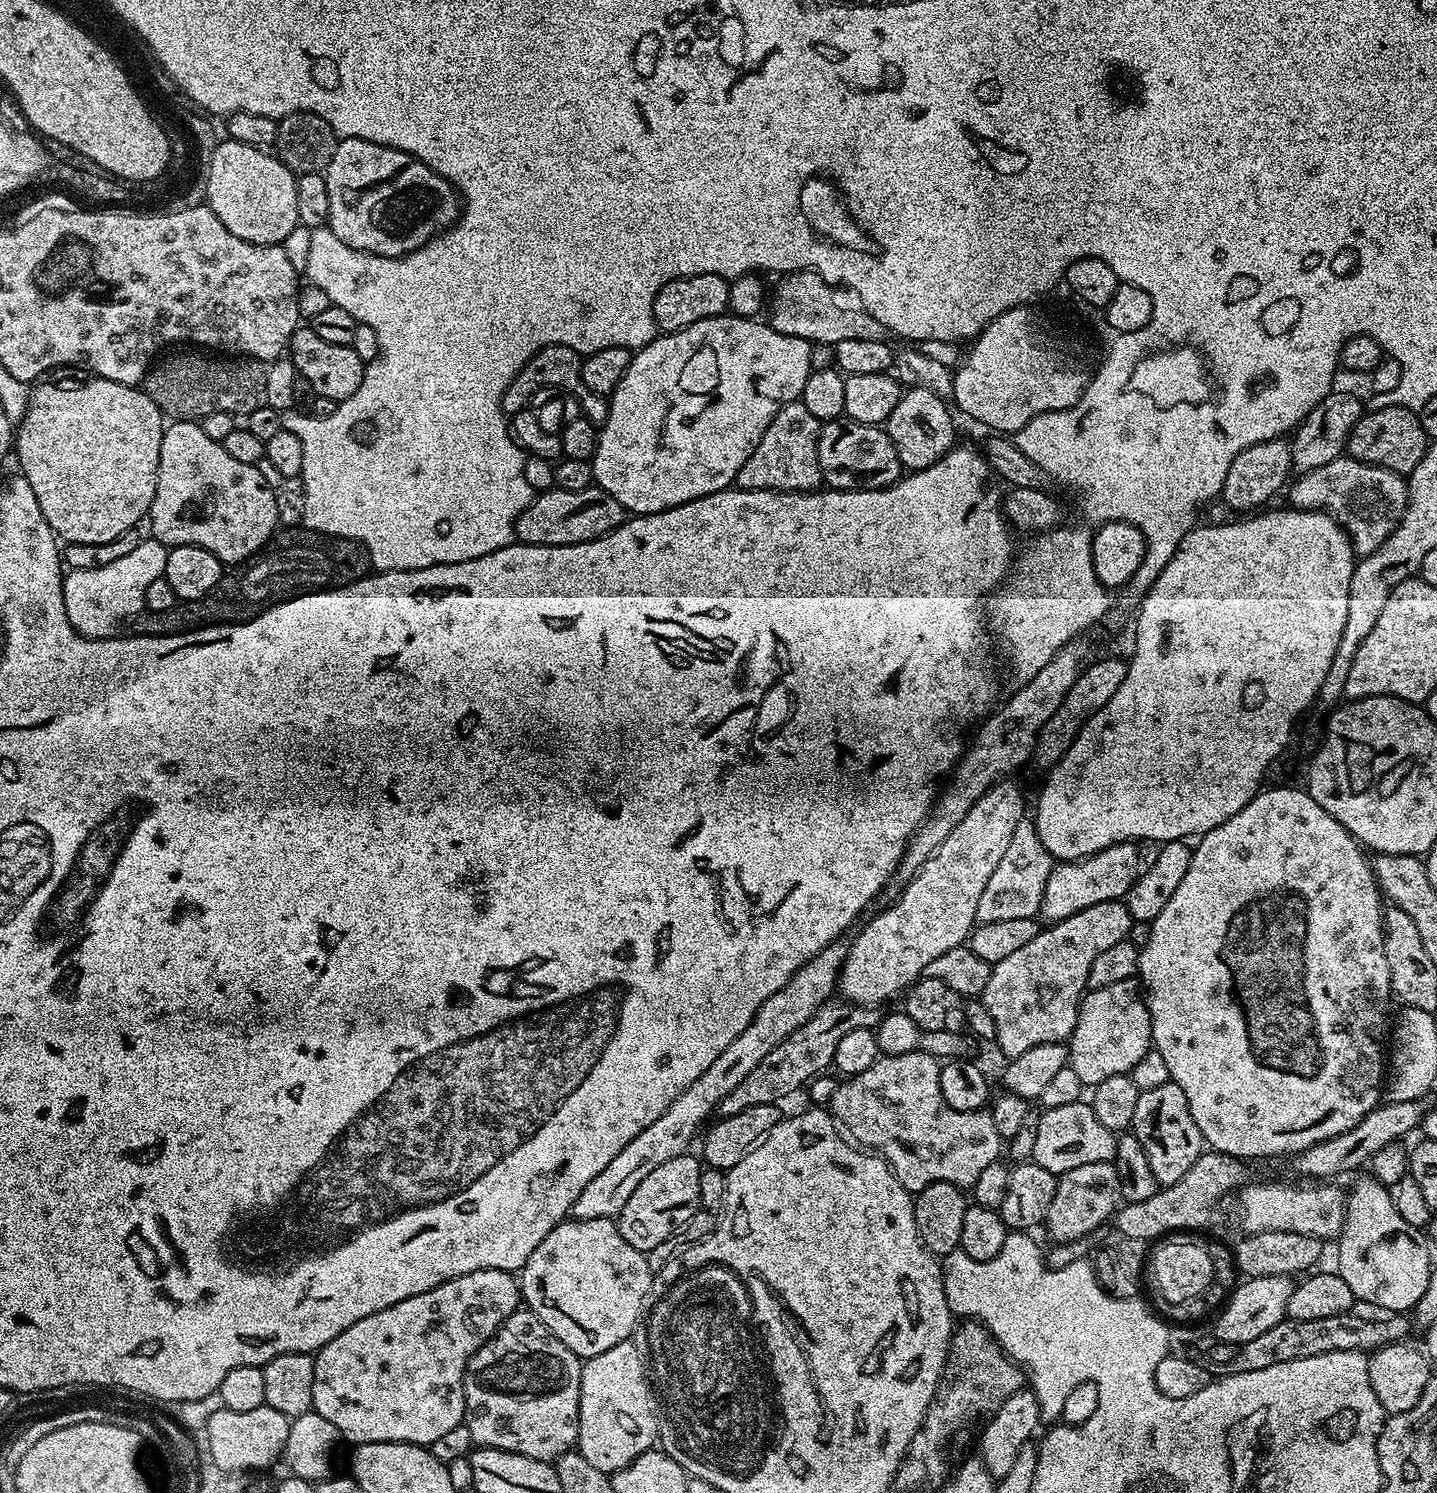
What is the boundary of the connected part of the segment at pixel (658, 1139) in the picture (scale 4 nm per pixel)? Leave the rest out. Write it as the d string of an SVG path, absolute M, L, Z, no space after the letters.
M843 943L826 946L814 959L803 964L790 978L790 982L786 982L786 986L778 990L778 994L766 998L758 1014L754 1014L750 1026L746 1026L746 1030L742 1030L742 1034L738 1034L738 1038L734 1038L734 1042L730 1042L730 1046L726 1046L726 1050L722 1050L722 1054L714 1058L714 1063L706 1069L706 1074L694 1078L694 1082L686 1086L686 1090L682 1090L682 1094L678 1094L678 1098L674 1098L674 1102L666 1106L665 1112L657 1120L650 1122L650 1126L646 1126L646 1130L642 1130L642 1134L638 1134L634 1142L629 1142L619 1154L614 1154L613 1160L606 1166L606 1170L602 1170L602 1174L594 1174L594 1178L586 1182L586 1190L582 1190L582 1194L578 1194L578 1202L574 1202L571 1219L611 1220L619 1217L630 1194L638 1190L639 1184L653 1170L658 1170L662 1162L670 1162L670 1158L685 1155L691 1149L688 1147L691 1146L696 1131L698 1136L705 1127L704 1119L715 1113L722 1098L726 1098L730 1090L734 1090L734 1086L738 1086L738 1082L742 1082L742 1078L746 1078L746 1074L750 1074L750 1070L754 1070L754 1066L758 1066L758 1062L762 1062L762 1058L766 1058L770 1050L774 1050L774 1046L786 1042L786 1038L790 1038L790 1034L794 1034L798 1026L806 1026L812 1015L833 999L840 983L840 968L847 957L848 950Z

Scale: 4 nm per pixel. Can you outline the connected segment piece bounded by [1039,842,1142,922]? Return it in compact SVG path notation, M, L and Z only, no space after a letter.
M1125 842L1123 844L1115 844L1106 850L1102 850L1093 856L1087 856L1075 862L1060 862L1055 865L1050 874L1050 878L1046 878L1046 890L1042 894L1042 902L1040 903L1039 915L1045 916L1045 921L1055 922L1057 920L1065 920L1074 914L1078 914L1082 910L1086 910L1086 906L1098 906L1098 902L1106 902L1107 900L1118 900L1127 896L1130 886L1136 877L1142 871L1142 863L1140 864L1140 852L1135 843Z

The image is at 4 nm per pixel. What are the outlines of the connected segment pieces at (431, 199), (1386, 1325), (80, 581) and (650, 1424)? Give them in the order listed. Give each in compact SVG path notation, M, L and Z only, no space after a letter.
M353 136L337 143L330 162L323 170L329 198L326 227L347 248L373 252L379 256L405 256L428 243L433 236L452 227L460 218L462 201L449 180L443 180L430 166L397 148L382 146Z
M1345 1314L1334 1318L1298 1318L1285 1319L1278 1326L1270 1326L1270 1330L1258 1334L1258 1338L1250 1341L1252 1348L1240 1356L1240 1368L1262 1370L1265 1366L1274 1366L1274 1362L1294 1362L1298 1358L1314 1358L1314 1354L1330 1354L1350 1350L1364 1352L1381 1348L1383 1344L1395 1344L1403 1341L1410 1332L1410 1320L1404 1314L1384 1314L1381 1320L1367 1320L1357 1314Z
M144 538L130 554L94 570L71 570L64 578L66 618L70 626L82 636L92 640L107 640L117 635L123 620L131 621L145 611L146 589L163 576L169 545L155 538Z
M631 1339L622 1341L618 1346L610 1346L610 1350L602 1350L602 1354L587 1357L580 1370L580 1405L578 1406L578 1438L575 1447L597 1470L609 1474L622 1470L634 1462L642 1453L649 1451L657 1443L658 1414L656 1413L656 1393L646 1376L650 1374L645 1353L632 1344Z

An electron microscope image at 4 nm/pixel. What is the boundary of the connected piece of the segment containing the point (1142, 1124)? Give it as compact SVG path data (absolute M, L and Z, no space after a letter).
M1171 1082L1140 1093L1130 1132L1142 1142L1142 1150L1146 1150L1146 1158L1150 1158L1152 1173L1162 1186L1178 1182L1206 1151L1204 1135L1198 1130L1198 1122L1194 1122L1194 1114L1190 1114L1190 1106L1186 1106L1182 1086Z

